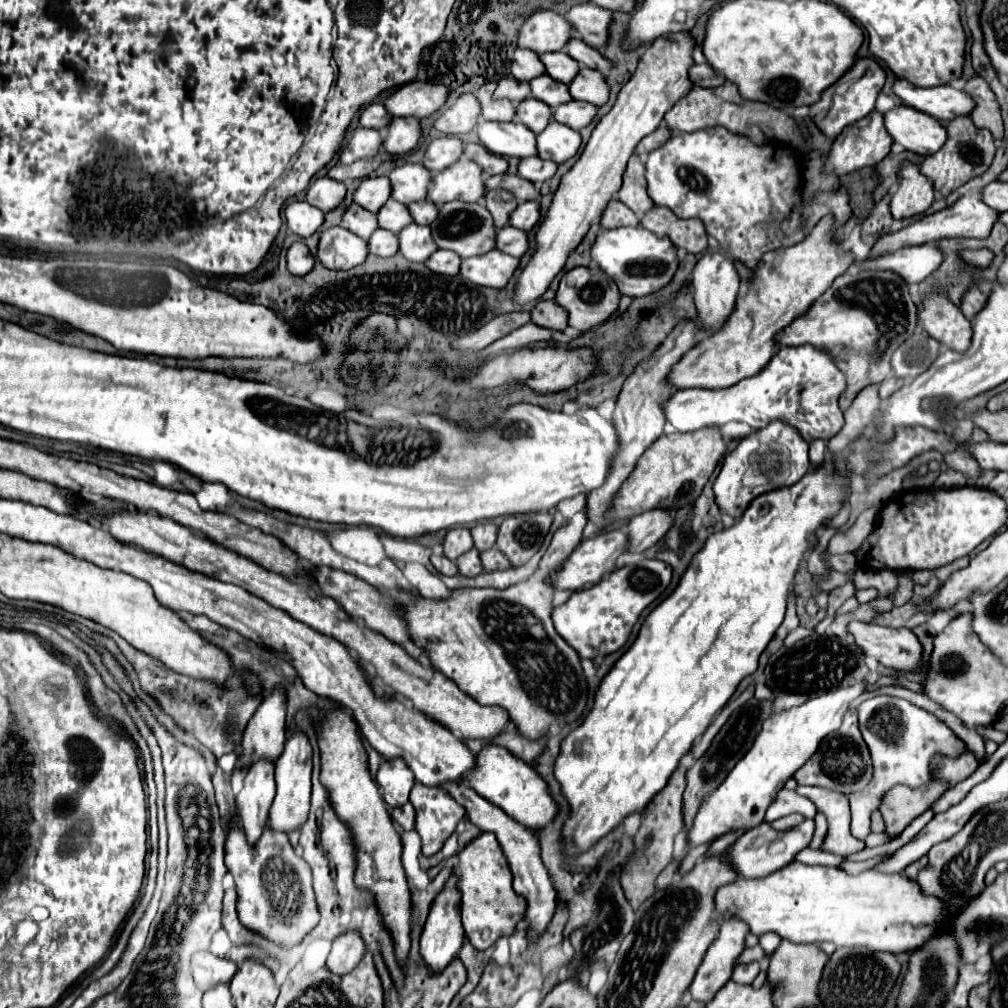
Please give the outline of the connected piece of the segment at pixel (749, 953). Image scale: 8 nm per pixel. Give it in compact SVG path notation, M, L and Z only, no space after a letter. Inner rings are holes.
M755 946L755 948L745 948L745 952L741 954L741 958L737 960L739 964L749 964L749 962L759 962L759 960L763 960L767 954L765 954L765 950L761 948L761 946Z

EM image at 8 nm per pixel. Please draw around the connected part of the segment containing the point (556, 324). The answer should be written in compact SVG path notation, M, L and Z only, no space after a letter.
M539 300L531 310L531 322L551 330L565 330L567 310L559 306L555 300Z

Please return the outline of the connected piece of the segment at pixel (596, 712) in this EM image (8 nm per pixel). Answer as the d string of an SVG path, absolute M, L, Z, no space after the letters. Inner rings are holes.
M821 466L821 468L811 468L797 484L789 486L789 488L779 488L779 490L773 490L773 492L767 492L767 494L761 494L759 498L755 498L749 508L745 510L745 518L741 516L731 528L725 528L721 532L715 532L713 536L707 538L703 550L699 554L695 554L695 558L691 560L689 568L685 570L679 586L675 588L675 592L665 598L655 610L651 610L651 614L645 618L635 642L631 644L631 648L615 662L615 666L611 668L611 672L603 678L599 690L597 690L597 696L595 696L595 706L593 710L585 716L583 724L577 726L563 742L561 742L561 754L557 758L557 764L555 764L555 778L559 780L561 784L561 790L565 794L565 798L569 800L571 804L571 816L569 820L565 822L565 828L563 828L563 834L567 838L567 852L569 854L579 854L587 848L591 848L599 838L603 838L605 834L609 834L615 826L621 824L621 820L625 816L629 816L631 812L635 810L643 810L649 800L661 792L669 780L669 776L673 774L673 770L677 768L679 760L683 758L683 754L693 746L693 740L697 736L701 736L711 718L727 704L727 700L733 696L737 684L753 674L757 670L757 660L761 656L761 652L765 650L765 646L769 644L769 640L773 638L775 630L779 628L779 624L783 622L783 616L785 616L785 604L787 604L787 594L789 594L789 588L793 586L793 580L795 580L795 574L799 570L799 564L809 548L809 540L807 536L811 532L817 532L819 528L823 528L823 524L827 520L831 520L839 508L843 506L843 500L845 500L845 480L841 476L835 474L835 470L831 468L829 472Z

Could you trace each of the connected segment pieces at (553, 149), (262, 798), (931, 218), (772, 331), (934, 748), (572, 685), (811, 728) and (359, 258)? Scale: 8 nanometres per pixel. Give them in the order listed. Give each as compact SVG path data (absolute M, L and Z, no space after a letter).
M555 120L541 134L537 134L537 150L539 150L541 160L553 160L561 164L573 158L579 146L581 146L579 132Z
M259 760L245 776L245 786L237 794L237 814L249 844L255 844L269 820L269 808L275 798L273 764Z
M973 192L967 194L963 198L959 198L951 208L939 210L935 214L927 214L921 220L917 220L915 224L895 232L895 234L887 234L883 236L875 246L873 246L873 256L879 256L883 252L887 252L893 244L909 244L909 246L917 246L917 244L927 244L927 242L935 242L941 238L987 238L989 230L993 228L993 224L997 222L999 212L989 208L983 198L981 192Z
M825 216L809 236L789 248L773 250L763 256L755 270L755 278L749 282L747 296L737 302L735 312L725 326L693 346L669 372L667 382L677 388L729 388L743 378L755 376L771 360L773 338L791 320L807 312L807 308L841 276L853 262L853 254L839 252L833 242L833 218Z
M875 696L871 700L865 700L859 708L859 728L863 734L863 740L867 742L871 750L873 760L873 778L867 784L865 790L855 792L849 796L851 800L851 834L855 838L865 838L869 834L871 814L879 810L883 796L897 784L905 784L909 788L919 788L927 782L931 782L931 762L933 758L945 756L945 758L957 758L967 752L961 738L957 738L943 722L939 722L933 714L925 712L923 708L893 696Z
M585 512L575 514L563 528L559 528L553 536L551 546L547 548L545 556L537 572L521 584L509 586L505 590L495 588L457 588L451 592L447 600L429 600L423 596L409 596L407 602L399 604L399 616L407 624L407 632L411 642L423 650L431 666L451 678L465 694L471 694L473 700L485 706L501 706L507 710L511 722L519 730L519 734L527 740L539 740L547 736L551 724L569 724L575 722L589 698L587 680L581 668L581 660L577 652L565 644L565 640L557 634L551 620L551 596L553 590L549 586L549 578L557 572L567 556L571 556L573 548L581 542L583 528L587 524Z
M859 682L849 688L837 688L836 692L827 692L813 700L807 700L797 708L771 714L763 722L751 750L737 762L725 782L711 796L707 796L699 808L693 828L689 830L689 844L697 846L719 838L729 830L759 826L777 792L817 752L821 740L841 726L849 702L865 690L865 684L867 682Z
M335 226L321 234L319 240L319 260L331 270L349 270L367 260L369 248L359 236L347 228Z

